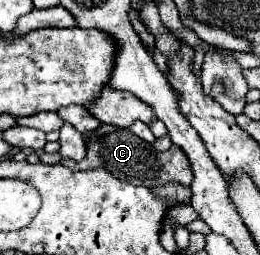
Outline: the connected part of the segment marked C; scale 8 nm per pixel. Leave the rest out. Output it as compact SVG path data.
M113 130L105 136L93 136L87 140L87 156L77 162L69 158L61 158L61 164L71 170L95 170L105 168L115 178L135 184L135 186L165 186L169 182L177 182L181 186L189 186L193 180L191 166L187 156L177 150L177 146L171 146L167 152L157 152L153 144L137 138L131 130Z

